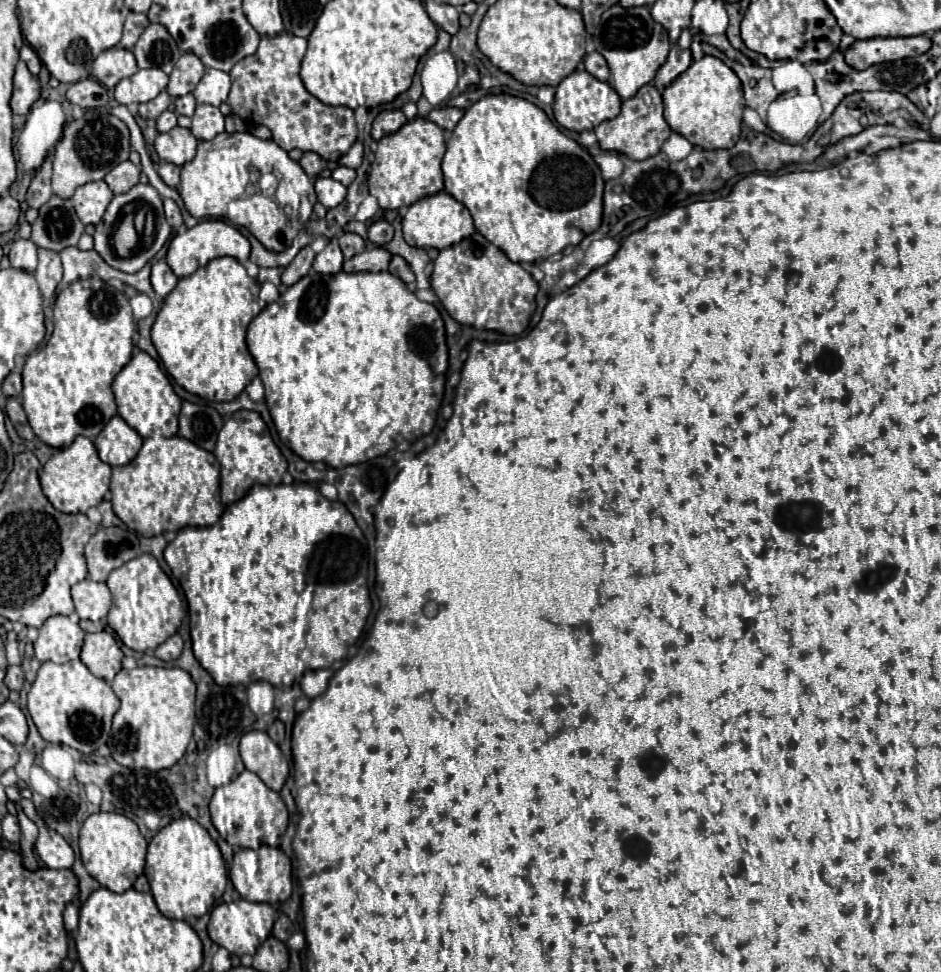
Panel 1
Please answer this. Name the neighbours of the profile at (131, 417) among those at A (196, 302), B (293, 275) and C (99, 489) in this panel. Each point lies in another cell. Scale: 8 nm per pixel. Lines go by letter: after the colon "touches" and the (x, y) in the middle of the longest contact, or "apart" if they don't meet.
A: touches (165, 371)
B: apart
C: apart

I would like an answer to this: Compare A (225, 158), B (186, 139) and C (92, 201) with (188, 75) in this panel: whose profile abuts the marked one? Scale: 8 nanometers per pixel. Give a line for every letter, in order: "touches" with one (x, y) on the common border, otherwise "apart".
A: apart
B: apart
C: apart

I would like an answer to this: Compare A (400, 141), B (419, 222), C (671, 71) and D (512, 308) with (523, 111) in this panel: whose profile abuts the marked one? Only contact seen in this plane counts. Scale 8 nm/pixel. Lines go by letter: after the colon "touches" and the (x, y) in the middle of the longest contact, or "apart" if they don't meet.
A: touches (441, 163)
B: touches (463, 206)
C: apart
D: touches (498, 248)

